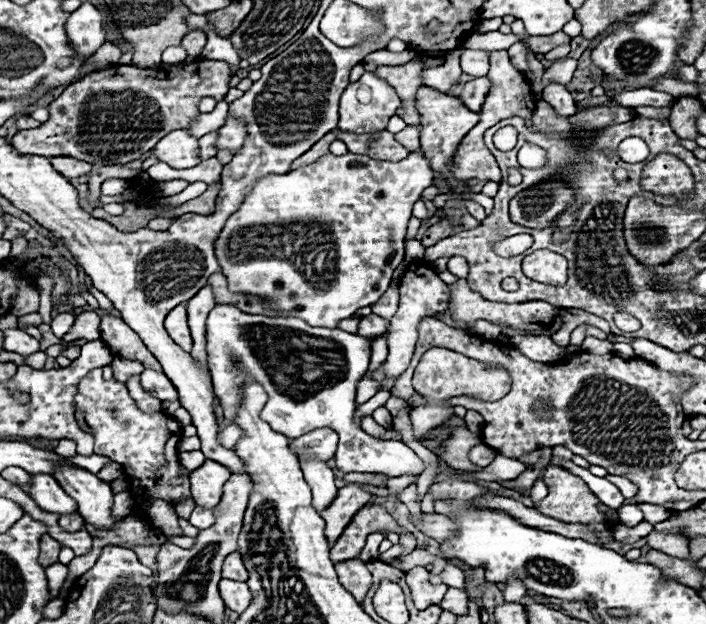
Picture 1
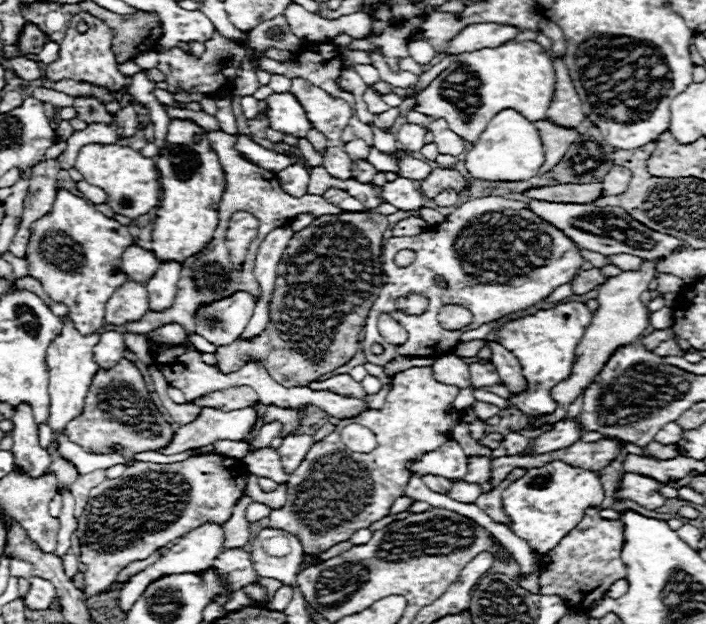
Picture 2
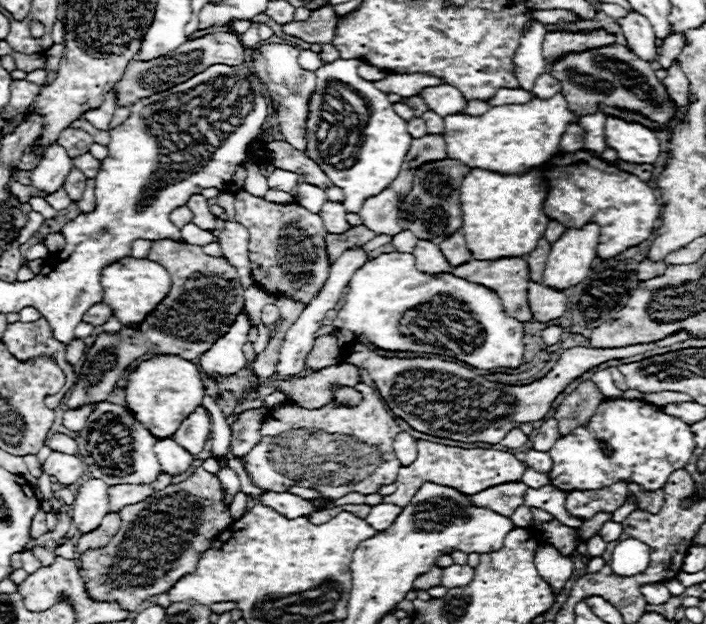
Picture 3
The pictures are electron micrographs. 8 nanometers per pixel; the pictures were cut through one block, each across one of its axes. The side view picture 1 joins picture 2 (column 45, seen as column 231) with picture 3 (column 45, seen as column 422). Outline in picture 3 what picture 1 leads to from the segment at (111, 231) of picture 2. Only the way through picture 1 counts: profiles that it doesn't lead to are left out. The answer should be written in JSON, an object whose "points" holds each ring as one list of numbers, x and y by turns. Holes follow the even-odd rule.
{"points":[[52,144,46,154,40,158,36,168,32,170,32,186,40,188,48,194,54,194,62,188,68,172,72,168,72,160,60,144]]}

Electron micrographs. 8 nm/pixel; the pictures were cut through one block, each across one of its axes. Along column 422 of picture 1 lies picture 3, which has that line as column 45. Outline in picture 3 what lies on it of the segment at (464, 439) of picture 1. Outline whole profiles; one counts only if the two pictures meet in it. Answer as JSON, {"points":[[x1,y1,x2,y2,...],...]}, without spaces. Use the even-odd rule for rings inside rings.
{"points":[[60,432,52,434,52,438,45,441,45,445,47,445,50,450,58,450,58,452,70,452,70,454,76,454,76,452,78,452,78,448,74,448,72,444,74,444,74,438,70,438,70,436,66,436,66,434,60,434]]}

